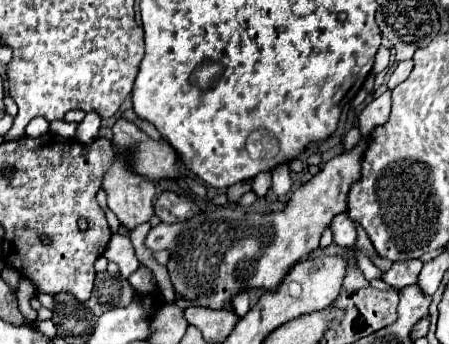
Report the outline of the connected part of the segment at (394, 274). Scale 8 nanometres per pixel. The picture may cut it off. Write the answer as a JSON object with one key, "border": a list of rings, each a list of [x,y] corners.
{"border":[[[403,260],[403,262],[395,262],[385,274],[383,274],[383,282],[387,282],[389,286],[401,290],[405,286],[417,284],[417,276],[421,272],[423,262],[421,260]]]}

